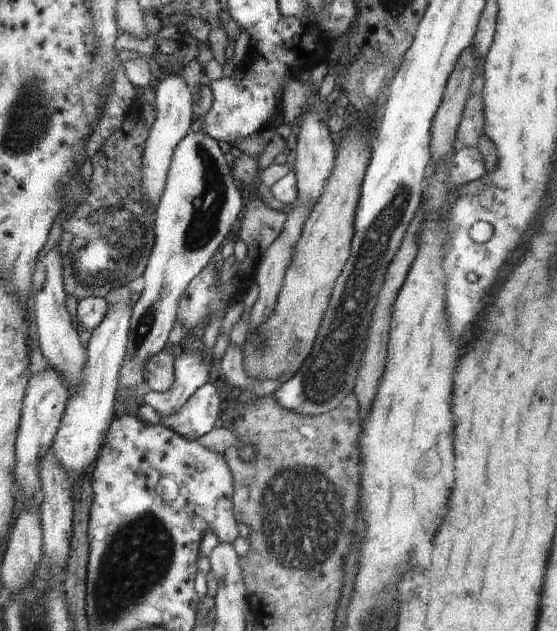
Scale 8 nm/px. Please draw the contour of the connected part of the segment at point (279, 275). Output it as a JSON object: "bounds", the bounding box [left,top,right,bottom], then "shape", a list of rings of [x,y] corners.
{"bounds":[249,204,312,331],"shape":[[[293,204],[287,210],[287,220],[284,222],[282,233],[280,237],[270,244],[270,247],[265,251],[263,259],[258,265],[258,269],[255,273],[260,291],[258,291],[258,298],[254,303],[249,315],[250,315],[250,327],[249,331],[254,331],[260,323],[264,323],[264,319],[274,311],[274,305],[276,305],[276,297],[280,293],[280,287],[282,287],[284,279],[284,271],[288,269],[288,263],[290,263],[290,257],[292,257],[292,249],[300,239],[302,235],[302,227],[304,227],[304,221],[308,219],[308,215],[311,212],[312,205],[296,205]]]}

